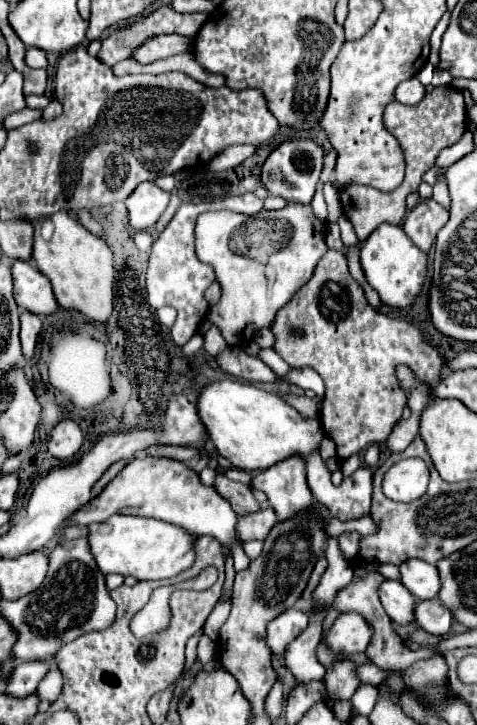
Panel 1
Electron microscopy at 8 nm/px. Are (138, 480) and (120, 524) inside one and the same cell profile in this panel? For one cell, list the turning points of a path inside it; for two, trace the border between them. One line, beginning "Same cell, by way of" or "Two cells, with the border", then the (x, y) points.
Two cells, with the border (87, 526), (93, 523), (104, 523), (116, 514), (125, 514), (158, 519), (175, 524), (178, 527)

